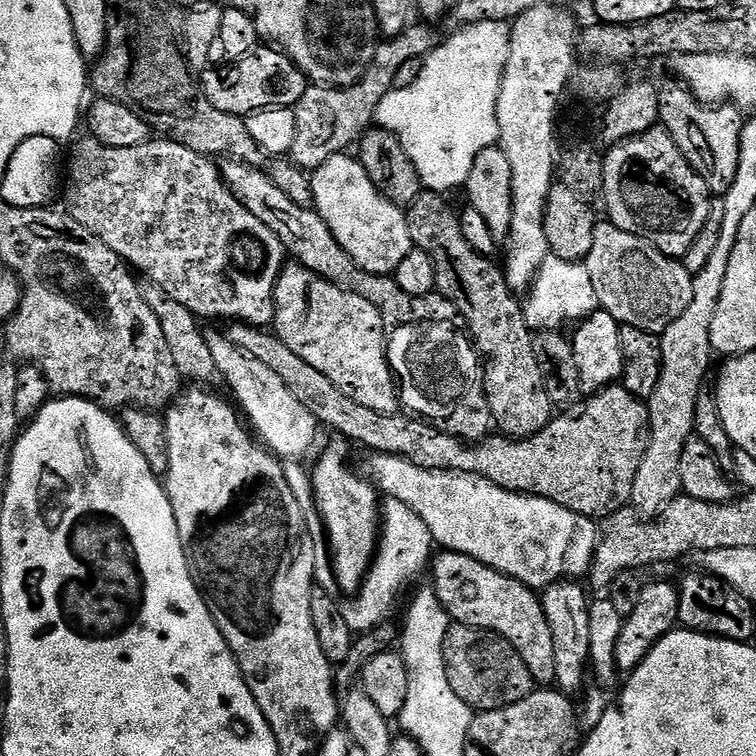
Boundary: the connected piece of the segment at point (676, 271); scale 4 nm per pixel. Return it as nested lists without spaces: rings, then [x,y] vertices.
[[[611,222],[597,223],[594,230],[594,246],[586,261],[590,279],[597,291],[597,302],[626,326],[638,326],[638,330],[663,334],[690,306],[693,273],[684,269],[679,259],[671,260],[667,251],[657,250],[642,238],[618,230]]]

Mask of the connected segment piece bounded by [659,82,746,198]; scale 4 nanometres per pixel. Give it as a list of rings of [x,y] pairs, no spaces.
[[[679,83],[660,88],[659,123],[674,140],[682,157],[705,182],[713,197],[722,198],[734,186],[734,174],[738,174],[738,158],[745,113],[735,104],[704,104],[693,92]]]

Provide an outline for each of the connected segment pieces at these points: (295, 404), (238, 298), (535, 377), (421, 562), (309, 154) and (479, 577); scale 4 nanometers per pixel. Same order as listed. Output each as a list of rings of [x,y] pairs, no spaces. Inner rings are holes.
[[[209,331],[207,338],[210,354],[214,354],[214,366],[218,366],[220,371],[220,380],[228,383],[229,390],[236,395],[235,403],[255,435],[277,457],[303,461],[304,456],[311,454],[316,444],[316,435],[322,432],[314,414],[310,414],[310,410],[306,410],[306,406],[302,406],[302,402],[298,402],[298,398],[286,390],[286,382],[282,382],[282,378],[278,378],[270,366],[258,362],[258,358],[250,358],[246,350],[238,350],[238,346],[234,346],[227,335],[220,333],[219,336]]]
[[[93,138],[85,139],[81,144],[71,145],[72,157],[66,160],[66,211],[69,216],[106,242],[106,246],[110,246],[110,250],[114,250],[125,265],[131,266],[141,277],[148,276],[144,278],[166,290],[174,302],[186,306],[197,319],[226,318],[228,322],[248,323],[263,328],[275,321],[275,301],[269,295],[236,294],[235,282],[225,280],[223,274],[230,266],[232,244],[239,237],[250,236],[264,247],[269,269],[285,267],[285,248],[274,231],[250,214],[250,210],[246,210],[224,184],[219,167],[209,157],[173,142],[149,142],[130,149],[114,149]]]
[[[424,190],[413,204],[407,205],[410,238],[417,249],[430,256],[436,279],[435,291],[452,302],[464,319],[472,345],[482,361],[486,402],[495,427],[511,439],[529,440],[554,419],[554,405],[546,394],[542,370],[538,370],[538,358],[534,358],[534,332],[527,326],[524,309],[520,302],[516,302],[517,295],[507,285],[505,269],[499,263],[496,265],[494,261],[487,260],[483,256],[485,253],[466,238],[457,209],[452,209],[444,200],[447,199],[441,193]]]
[[[389,499],[382,508],[382,531],[374,563],[363,588],[355,597],[356,604],[344,608],[344,617],[346,622],[350,622],[353,633],[369,632],[393,615],[392,607],[395,606],[400,591],[410,587],[412,580],[418,579],[423,572],[425,575],[434,556],[432,548],[434,549],[434,541],[426,522],[422,522],[422,518],[418,518],[410,506]]]
[[[413,22],[409,24],[406,30],[402,30],[402,34],[381,39],[376,45],[376,53],[366,70],[366,74],[354,86],[349,88],[309,87],[306,95],[297,102],[294,109],[296,113],[296,130],[294,132],[294,146],[290,153],[292,163],[303,170],[315,170],[322,167],[330,158],[347,153],[349,151],[348,147],[351,144],[353,147],[360,137],[369,128],[373,127],[378,106],[382,102],[382,98],[386,98],[386,94],[392,91],[394,74],[398,74],[398,69],[405,62],[419,60],[435,50],[438,37],[436,37],[436,32],[432,28],[435,27],[424,22]]]
[[[447,550],[431,561],[430,576],[431,572],[430,584],[457,625],[464,624],[465,629],[481,628],[486,633],[506,638],[506,642],[522,654],[522,662],[526,662],[537,685],[556,684],[553,635],[543,613],[541,597],[533,589],[466,554]]]

